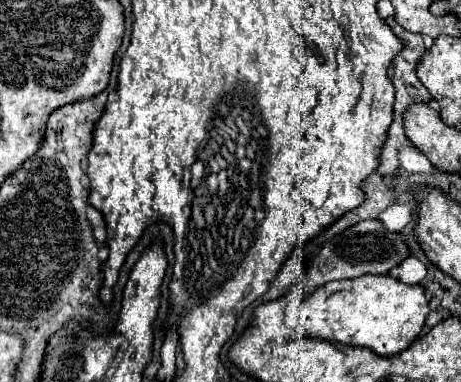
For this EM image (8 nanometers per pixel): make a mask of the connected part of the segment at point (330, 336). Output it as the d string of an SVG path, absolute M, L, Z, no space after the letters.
M363 275L317 287L301 303L295 331L331 343L367 347L381 357L389 357L413 343L421 333L429 311L429 301L423 295L421 285L405 285L389 275Z

